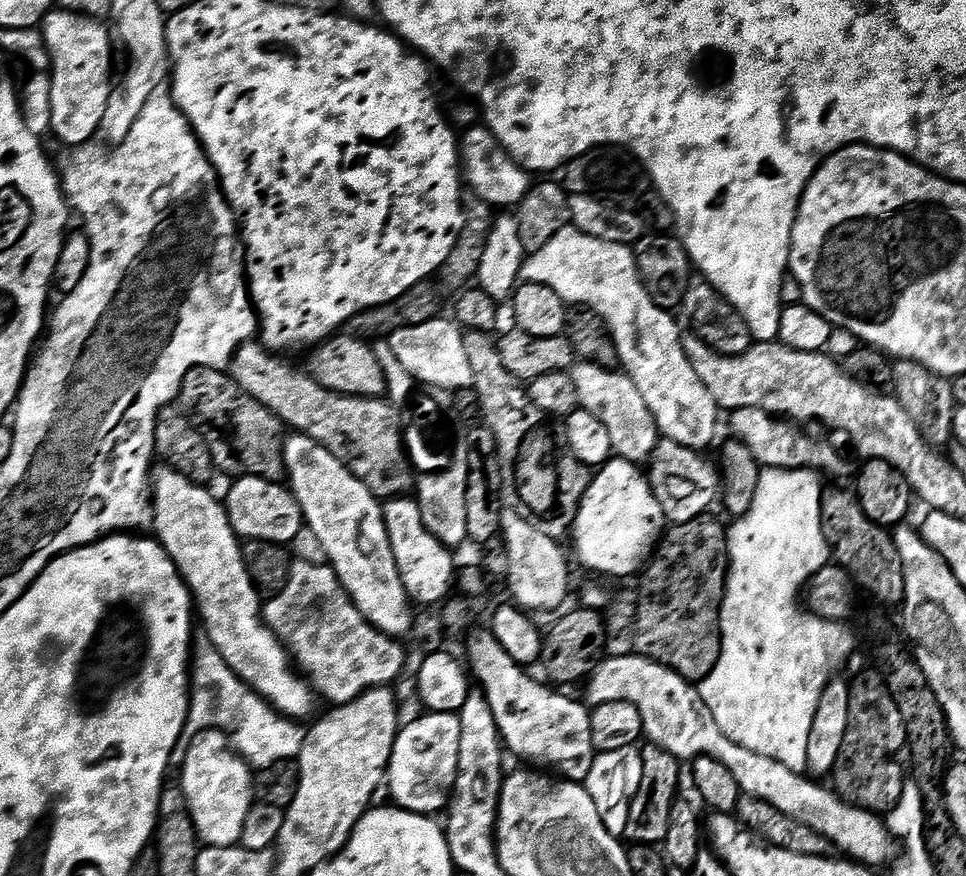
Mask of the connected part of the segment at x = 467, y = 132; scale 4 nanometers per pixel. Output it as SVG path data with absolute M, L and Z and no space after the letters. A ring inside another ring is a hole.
M487 126L463 129L458 140L458 163L467 191L469 188L479 203L490 204L496 210L515 209L534 184L533 177L505 152Z

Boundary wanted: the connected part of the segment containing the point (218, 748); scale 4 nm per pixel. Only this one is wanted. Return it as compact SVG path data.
M217 730L194 736L178 776L178 787L184 793L197 837L210 848L237 847L246 814L254 803L254 772L248 761L230 747L229 737Z

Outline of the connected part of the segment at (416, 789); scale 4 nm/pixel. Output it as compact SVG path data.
M428 712L403 725L388 759L386 792L393 796L395 807L421 814L443 813L456 787L458 750L462 738L460 717L454 712Z

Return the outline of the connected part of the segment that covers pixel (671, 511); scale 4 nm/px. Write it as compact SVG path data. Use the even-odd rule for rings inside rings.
M667 438L657 439L646 464L646 475L656 501L662 506L665 521L672 524L690 522L705 515L718 500L718 472L703 460L695 448L687 448Z

